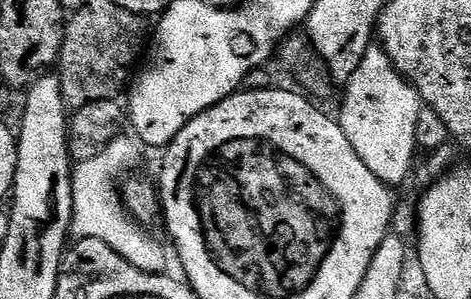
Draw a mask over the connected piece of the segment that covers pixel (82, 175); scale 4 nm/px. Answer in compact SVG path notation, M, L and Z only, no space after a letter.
M133 137L130 138L114 138L96 156L73 167L74 219L70 222L70 229L75 239L99 238L108 244L108 248L112 248L112 252L124 256L128 264L149 274L161 274L167 269L165 248L146 231L149 229L143 223L131 218L120 197L118 177L125 170L132 169L141 160L143 153L139 143Z

